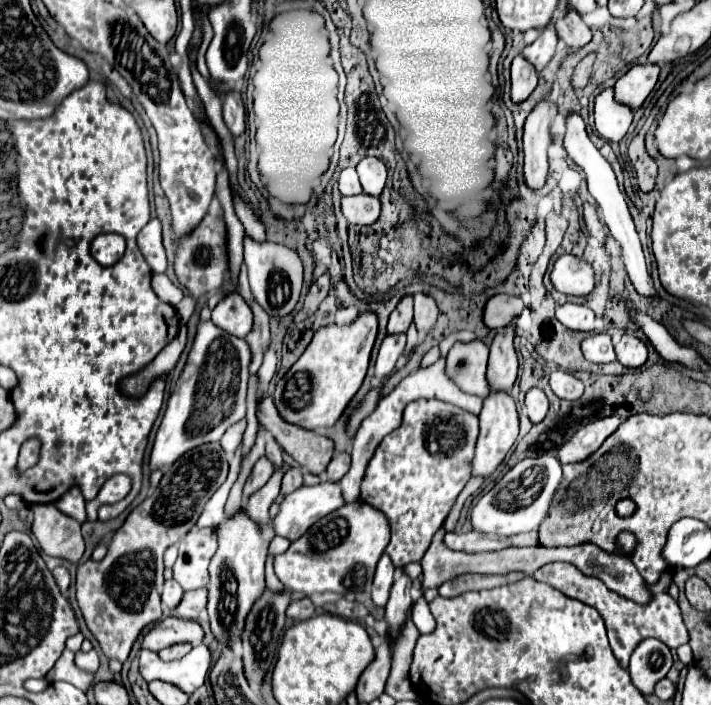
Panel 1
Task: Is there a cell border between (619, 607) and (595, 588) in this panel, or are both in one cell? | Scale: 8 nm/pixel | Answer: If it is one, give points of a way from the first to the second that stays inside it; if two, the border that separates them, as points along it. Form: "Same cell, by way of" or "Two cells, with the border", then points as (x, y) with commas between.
Same cell, by way of (608, 599)

